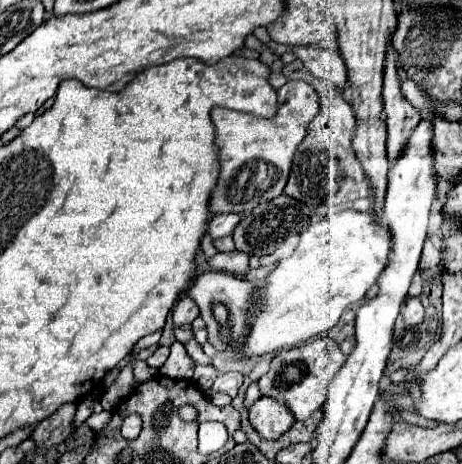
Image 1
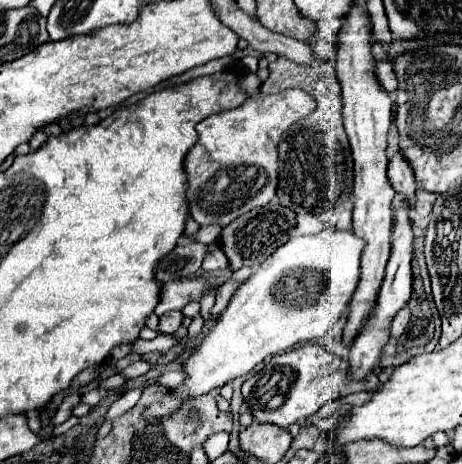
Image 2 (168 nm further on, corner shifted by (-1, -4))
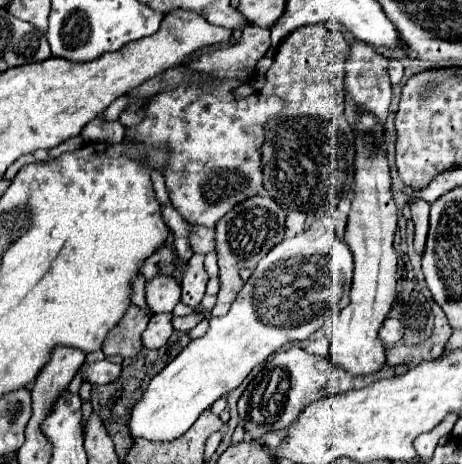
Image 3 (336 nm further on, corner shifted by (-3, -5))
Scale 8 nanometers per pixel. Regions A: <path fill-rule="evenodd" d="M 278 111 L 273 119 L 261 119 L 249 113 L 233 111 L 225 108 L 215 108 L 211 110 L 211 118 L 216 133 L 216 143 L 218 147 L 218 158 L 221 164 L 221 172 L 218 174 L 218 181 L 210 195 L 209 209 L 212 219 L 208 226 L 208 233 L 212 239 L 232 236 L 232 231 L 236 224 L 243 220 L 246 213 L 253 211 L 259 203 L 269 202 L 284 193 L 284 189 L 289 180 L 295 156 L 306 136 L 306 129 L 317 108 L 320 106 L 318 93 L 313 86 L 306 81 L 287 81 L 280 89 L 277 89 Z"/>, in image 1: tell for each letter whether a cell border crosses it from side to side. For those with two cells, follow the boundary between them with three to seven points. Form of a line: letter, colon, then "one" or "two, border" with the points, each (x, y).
A: two, border (243, 214), (224, 212), (212, 216)

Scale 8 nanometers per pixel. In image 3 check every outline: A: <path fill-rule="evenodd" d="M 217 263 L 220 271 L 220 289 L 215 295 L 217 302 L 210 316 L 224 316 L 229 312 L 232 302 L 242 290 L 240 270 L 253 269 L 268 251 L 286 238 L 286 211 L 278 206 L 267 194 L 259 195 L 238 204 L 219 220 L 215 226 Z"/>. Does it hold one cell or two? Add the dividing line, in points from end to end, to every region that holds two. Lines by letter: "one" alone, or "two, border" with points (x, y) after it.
A: one

